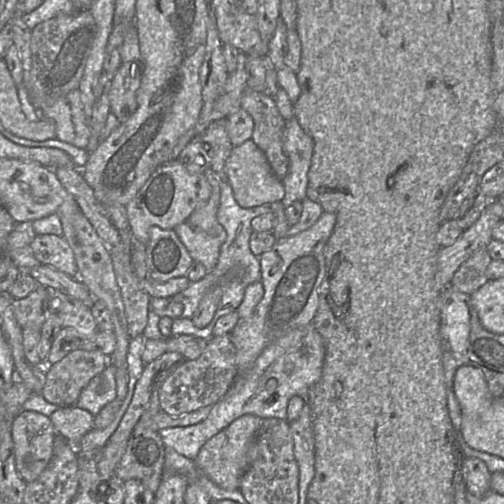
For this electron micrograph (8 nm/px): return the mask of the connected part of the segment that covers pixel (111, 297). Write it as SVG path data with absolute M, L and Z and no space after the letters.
M81 211L74 212L69 215L63 215L60 213L57 214L62 223L63 237L74 253L78 271L77 279L80 280L88 288L94 300L100 300L105 304L110 313L111 321L113 324L113 333L116 337L116 348L110 358L111 363L116 369L115 379L117 396L113 401L102 408L96 416L94 416L94 429L102 430L108 427L114 420L115 415L121 406L121 401L128 392L129 374L127 354L129 351L131 338L128 333L125 307L119 286L116 282L113 262L109 253L109 247L98 236L92 224L87 220L87 218L82 214Z

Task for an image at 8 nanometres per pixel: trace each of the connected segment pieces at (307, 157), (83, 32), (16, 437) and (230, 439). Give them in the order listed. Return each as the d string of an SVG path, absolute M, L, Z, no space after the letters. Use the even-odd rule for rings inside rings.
M296 117L286 121L283 132L283 149L289 158L289 171L283 183L284 206L307 197L308 171L313 152L313 139L303 130Z
M90 6L58 15L38 24L31 31L32 68L26 89L31 103L38 111L70 91L79 89L87 60L99 36L99 28L89 9Z
M21 411L12 423L16 469L22 479L32 482L47 467L53 455L56 432L49 417Z
M252 414L244 415L208 440L194 459L196 467L217 486L234 491L238 490L241 478L247 468L248 447L253 441L262 418Z

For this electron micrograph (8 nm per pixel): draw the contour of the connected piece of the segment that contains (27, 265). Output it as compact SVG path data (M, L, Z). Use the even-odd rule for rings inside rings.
M27 221L17 223L8 237L11 255L22 272L42 265L31 249L31 243L36 235L32 222Z

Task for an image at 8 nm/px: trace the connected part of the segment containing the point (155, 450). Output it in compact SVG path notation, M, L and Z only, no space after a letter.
M180 360L168 370L161 373L158 377L158 381L153 387L150 402L145 412L136 423L133 432L127 442L125 452L118 466L115 469L115 478L121 482L127 480L136 480L141 482L151 493L155 493L159 487L163 476L165 446L159 436L158 432L154 432L146 429L146 421L156 415L160 409L159 402L159 389L161 388L164 380L177 368L179 368L185 360Z

